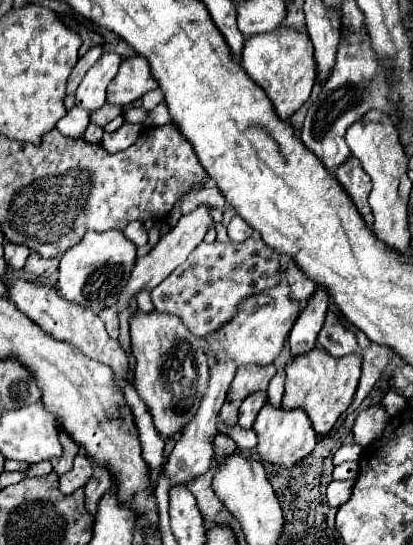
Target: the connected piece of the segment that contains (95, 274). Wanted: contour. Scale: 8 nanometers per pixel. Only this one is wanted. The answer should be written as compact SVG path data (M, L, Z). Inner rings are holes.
M120 230L88 232L80 240L80 244L70 248L60 258L58 292L66 300L86 306L94 312L116 306L118 296L126 286L126 280L130 278L130 272L134 268L134 260L136 260L136 246Z

